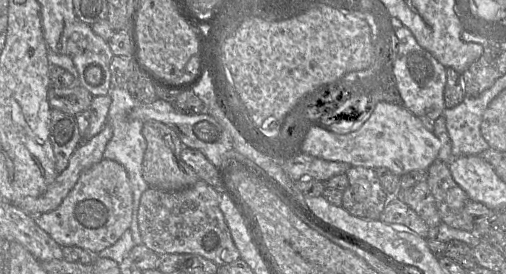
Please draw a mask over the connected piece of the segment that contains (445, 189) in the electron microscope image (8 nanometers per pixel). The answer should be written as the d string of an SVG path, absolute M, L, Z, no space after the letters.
M436 159L427 169L426 181L441 222L455 229L472 232L473 224L463 219L463 208L470 199L453 179L448 163Z

